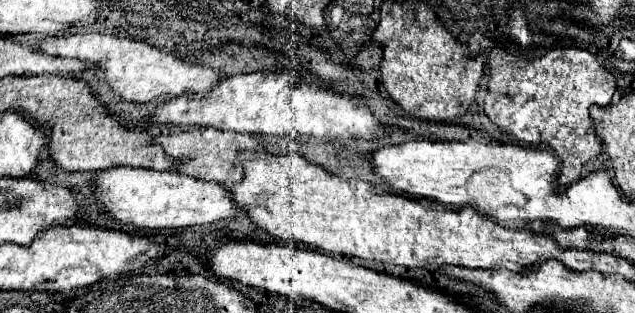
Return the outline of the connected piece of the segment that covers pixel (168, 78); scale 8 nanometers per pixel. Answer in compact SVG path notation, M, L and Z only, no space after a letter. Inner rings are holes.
M99 32L51 36L43 40L37 52L91 62L95 70L103 72L107 88L127 102L149 102L159 96L179 96L185 90L189 90L193 96L205 96L211 90L211 86L215 86L219 80L219 74L211 68L183 62L145 42L135 42L135 40L117 38L117 36L99 34Z

